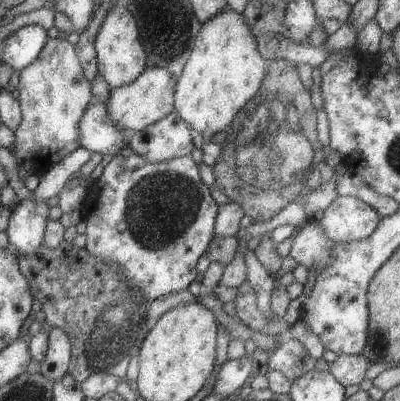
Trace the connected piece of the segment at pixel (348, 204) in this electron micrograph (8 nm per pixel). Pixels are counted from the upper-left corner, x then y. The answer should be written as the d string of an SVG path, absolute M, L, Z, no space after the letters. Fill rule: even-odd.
M337 195L318 215L334 244L366 238L381 219L368 204L350 195Z

